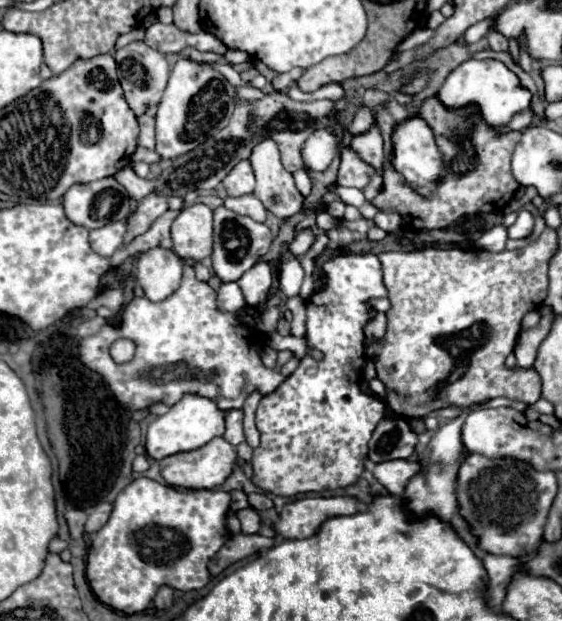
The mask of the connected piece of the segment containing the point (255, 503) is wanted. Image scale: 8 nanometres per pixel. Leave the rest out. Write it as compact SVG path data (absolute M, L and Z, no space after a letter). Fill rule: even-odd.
M248 494L248 502L254 510L268 510L272 508L272 500L266 494Z

